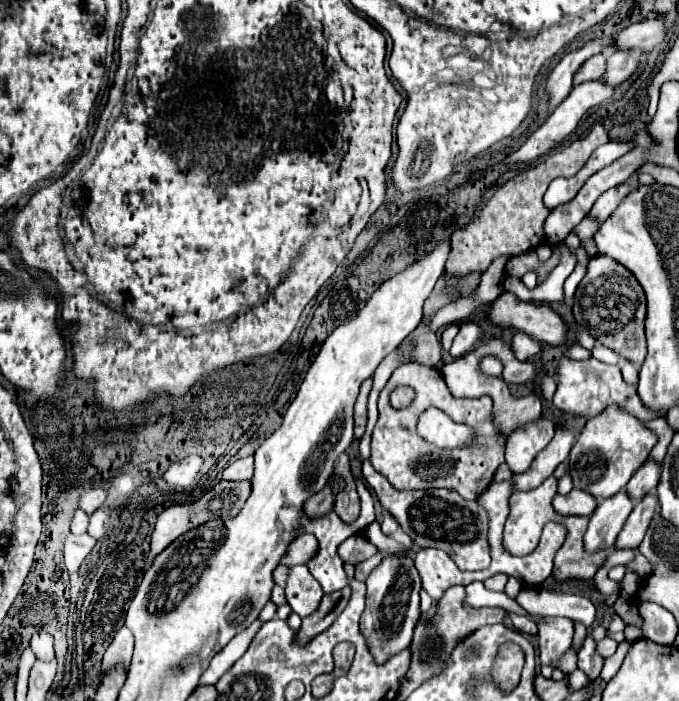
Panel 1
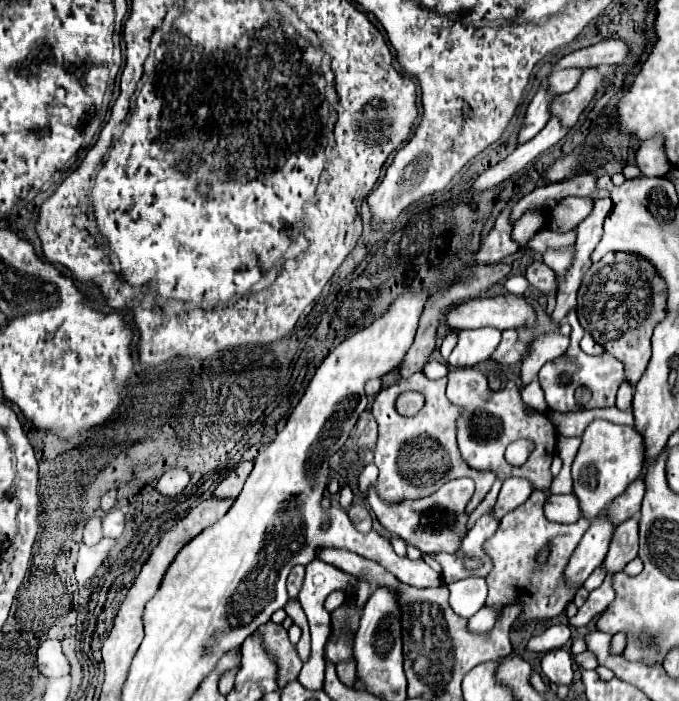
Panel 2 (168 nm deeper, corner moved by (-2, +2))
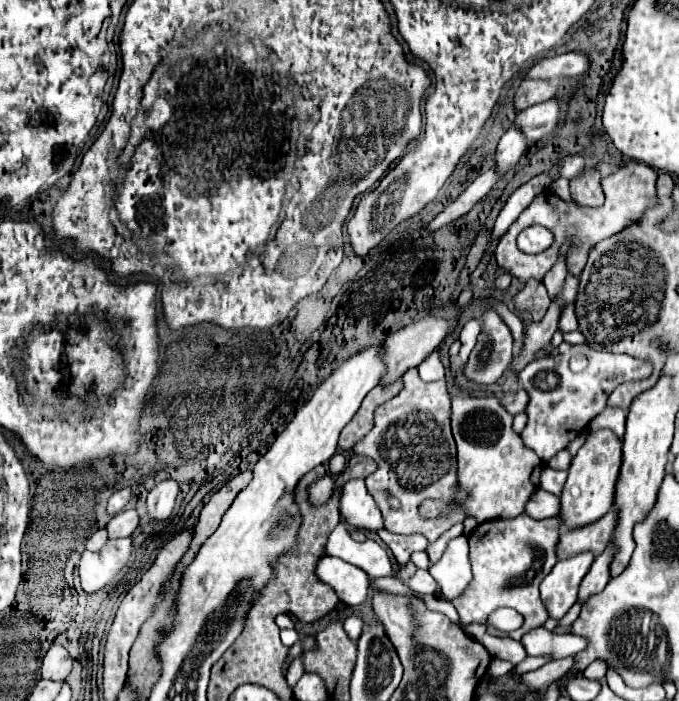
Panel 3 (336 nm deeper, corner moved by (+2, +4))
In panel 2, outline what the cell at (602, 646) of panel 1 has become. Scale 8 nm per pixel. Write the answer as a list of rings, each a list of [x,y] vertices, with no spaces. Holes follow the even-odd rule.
[[[581,652],[575,656],[575,662],[579,668],[585,668],[585,670],[595,670],[597,668],[597,662],[595,662],[595,656],[591,652]]]

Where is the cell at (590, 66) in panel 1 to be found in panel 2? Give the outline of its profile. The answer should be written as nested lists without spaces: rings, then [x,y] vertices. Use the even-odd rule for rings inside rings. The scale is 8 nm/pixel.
[[[569,68],[569,70],[553,70],[545,82],[547,82],[547,90],[551,94],[565,94],[565,92],[571,92],[577,82],[579,82],[579,76],[581,76],[581,70],[579,68]]]

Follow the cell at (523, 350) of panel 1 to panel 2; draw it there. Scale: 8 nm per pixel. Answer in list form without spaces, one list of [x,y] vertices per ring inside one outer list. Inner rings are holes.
[[[503,330],[501,342],[495,348],[495,352],[491,354],[491,360],[495,360],[497,364],[517,364],[517,362],[521,362],[523,354],[515,350],[515,342],[517,342],[517,332],[515,330]]]

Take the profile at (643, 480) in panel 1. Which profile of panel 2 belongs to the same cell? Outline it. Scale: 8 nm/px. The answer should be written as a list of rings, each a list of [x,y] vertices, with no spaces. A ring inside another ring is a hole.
[[[639,478],[635,484],[631,484],[619,498],[615,498],[615,502],[605,510],[605,516],[619,526],[621,522],[633,518],[639,514],[639,506],[645,494],[645,482],[643,478]]]

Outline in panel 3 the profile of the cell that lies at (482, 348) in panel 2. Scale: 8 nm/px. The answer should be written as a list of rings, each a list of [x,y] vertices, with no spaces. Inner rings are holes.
[[[469,320],[461,332],[459,332],[459,340],[461,340],[461,350],[459,350],[459,360],[465,364],[469,360],[471,350],[477,344],[477,336],[481,332],[481,322],[479,320]]]

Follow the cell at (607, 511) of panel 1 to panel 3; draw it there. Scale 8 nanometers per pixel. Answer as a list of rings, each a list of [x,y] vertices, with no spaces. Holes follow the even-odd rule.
[[[581,552],[571,558],[559,560],[553,570],[541,582],[541,600],[551,618],[563,618],[567,610],[577,602],[577,590],[583,576],[589,572],[595,556]]]

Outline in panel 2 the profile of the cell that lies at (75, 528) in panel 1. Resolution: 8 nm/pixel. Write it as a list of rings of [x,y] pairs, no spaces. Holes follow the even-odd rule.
[[[91,518],[85,526],[83,526],[83,542],[87,546],[97,544],[103,537],[102,521],[100,518]]]

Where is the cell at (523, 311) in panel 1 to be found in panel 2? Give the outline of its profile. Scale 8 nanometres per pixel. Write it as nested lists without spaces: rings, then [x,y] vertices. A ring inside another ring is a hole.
[[[515,294],[475,298],[447,310],[445,324],[453,332],[483,326],[493,326],[497,330],[535,326],[535,310],[521,296]]]

